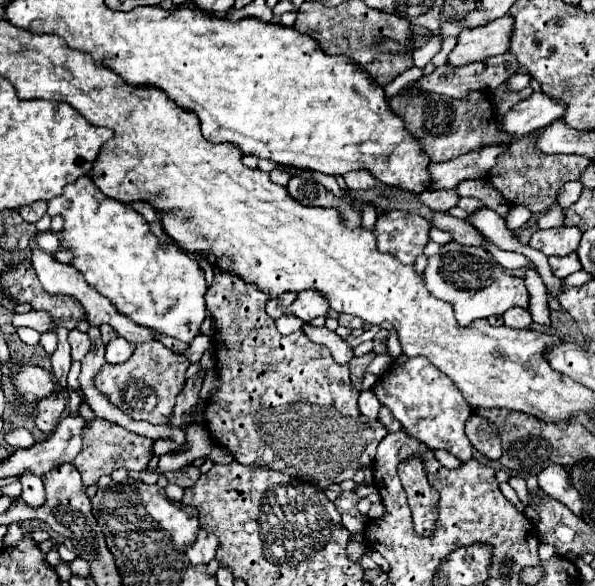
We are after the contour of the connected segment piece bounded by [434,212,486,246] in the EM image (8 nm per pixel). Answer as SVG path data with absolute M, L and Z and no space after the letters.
M436 212L434 214L434 226L450 232L456 242L466 244L466 246L484 246L484 242L486 242L486 238L470 222L454 218L446 212Z

